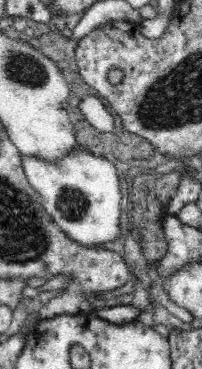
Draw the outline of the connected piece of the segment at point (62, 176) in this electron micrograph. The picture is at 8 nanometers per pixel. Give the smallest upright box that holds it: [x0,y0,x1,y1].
[21,144,121,247]

